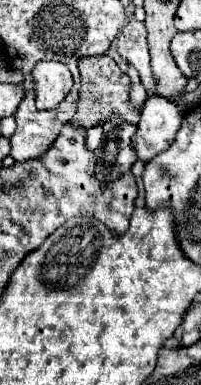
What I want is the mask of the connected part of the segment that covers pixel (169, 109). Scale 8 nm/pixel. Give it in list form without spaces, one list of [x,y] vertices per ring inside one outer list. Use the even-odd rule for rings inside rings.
[[[151,97],[141,109],[141,119],[137,123],[137,133],[133,137],[133,147],[141,161],[149,161],[159,151],[175,141],[175,133],[183,121],[183,111],[165,97]]]

